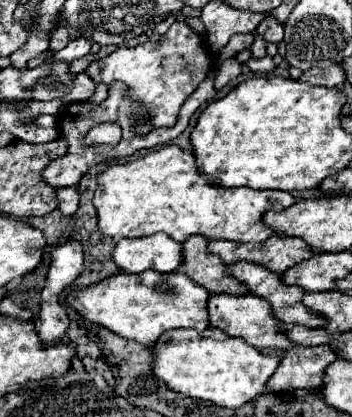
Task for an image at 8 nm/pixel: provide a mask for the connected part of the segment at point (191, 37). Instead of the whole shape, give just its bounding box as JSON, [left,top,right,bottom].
[87,21,213,133]

